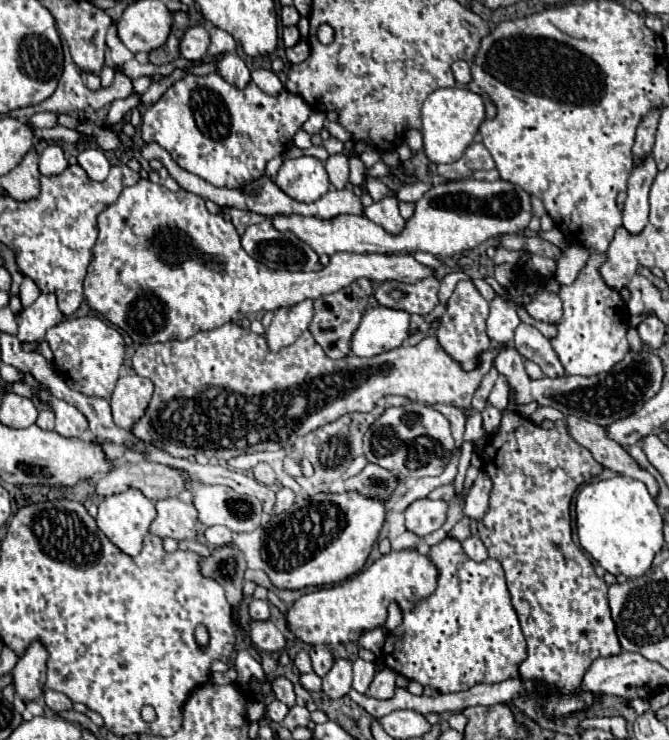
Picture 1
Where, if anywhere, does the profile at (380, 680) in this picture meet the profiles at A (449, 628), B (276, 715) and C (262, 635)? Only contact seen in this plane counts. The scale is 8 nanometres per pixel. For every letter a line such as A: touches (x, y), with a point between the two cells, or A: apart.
A: touches (388, 666)
B: apart
C: apart

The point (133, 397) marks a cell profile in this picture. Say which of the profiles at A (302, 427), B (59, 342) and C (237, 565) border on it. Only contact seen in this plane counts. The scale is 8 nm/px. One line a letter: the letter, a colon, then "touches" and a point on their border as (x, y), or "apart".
A: touches (150, 398)
B: touches (114, 387)
C: apart

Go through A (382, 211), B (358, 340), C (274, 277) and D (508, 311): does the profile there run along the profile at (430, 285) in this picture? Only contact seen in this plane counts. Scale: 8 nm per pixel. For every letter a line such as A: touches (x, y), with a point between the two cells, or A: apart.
A: apart
B: touches (393, 308)
C: touches (404, 282)
D: apart

